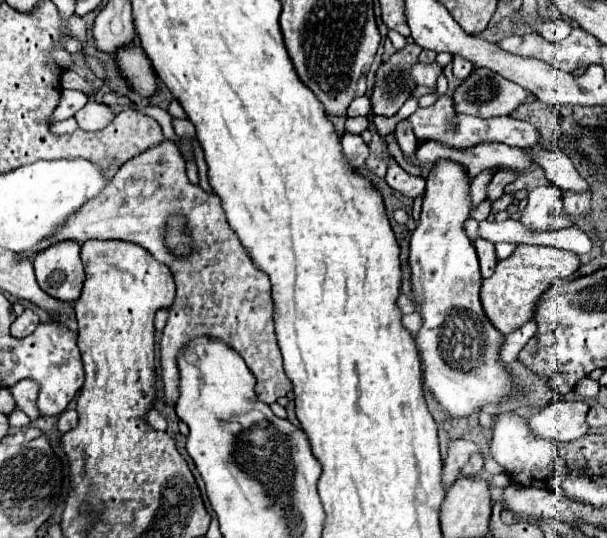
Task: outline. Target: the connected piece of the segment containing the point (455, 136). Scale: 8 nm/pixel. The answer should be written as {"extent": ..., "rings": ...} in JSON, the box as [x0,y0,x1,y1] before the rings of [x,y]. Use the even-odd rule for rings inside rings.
{"extent":[409,96,541,148],"rings":[[[439,96],[439,100],[429,108],[417,108],[417,112],[413,116],[409,116],[409,122],[413,124],[413,132],[419,142],[439,140],[451,148],[469,148],[479,142],[503,142],[503,144],[509,144],[515,148],[535,148],[541,138],[539,130],[525,120],[515,120],[511,116],[483,120],[477,116],[459,114],[453,110],[453,100],[445,98],[445,96]]]}

